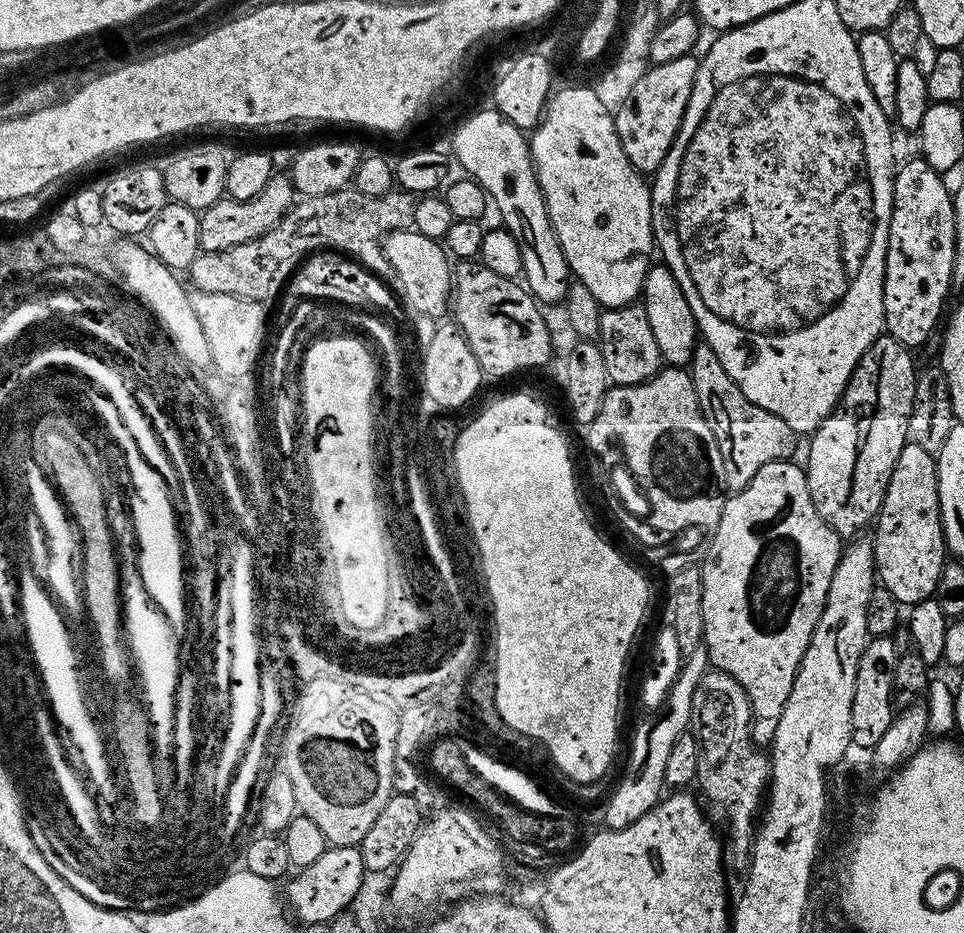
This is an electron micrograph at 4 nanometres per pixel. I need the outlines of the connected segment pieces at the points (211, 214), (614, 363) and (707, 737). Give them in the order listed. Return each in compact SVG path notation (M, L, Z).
M273 174L258 190L254 198L233 200L221 198L213 202L209 208L200 212L198 222L198 242L201 252L221 252L230 250L230 246L242 246L242 242L250 242L279 224L280 219L288 213L294 203L294 189L291 175Z
M633 302L621 308L605 308L600 313L596 340L602 352L609 385L621 388L634 386L654 378L660 373L662 361L654 342L650 318L646 318L643 303Z
M709 670L702 674L694 690L690 728L700 743L700 757L695 779L695 783L700 784L699 795L705 801L708 799L717 814L728 823L733 850L747 853L754 839L754 825L757 823L758 813L766 800L770 779L770 760L765 753L764 756L760 753L763 751L752 740L752 707L748 704L748 695L733 676L719 670Z

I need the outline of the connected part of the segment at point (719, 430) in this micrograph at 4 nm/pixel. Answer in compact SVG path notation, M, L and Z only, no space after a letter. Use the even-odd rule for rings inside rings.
M703 342L697 343L690 365L694 390L698 394L698 406L710 426L714 430L714 438L718 442L718 450L722 454L724 467L724 487L729 493L740 492L766 466L766 462L775 460L792 460L796 452L798 433L790 430L778 414L770 414L770 410L762 410L762 406L754 406L742 390L726 374L722 362L718 362L718 354L710 350Z

